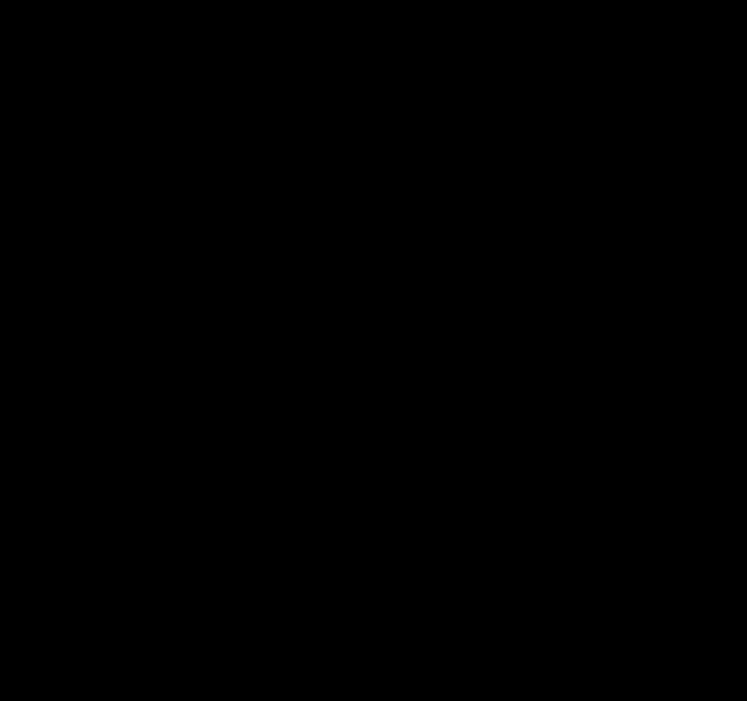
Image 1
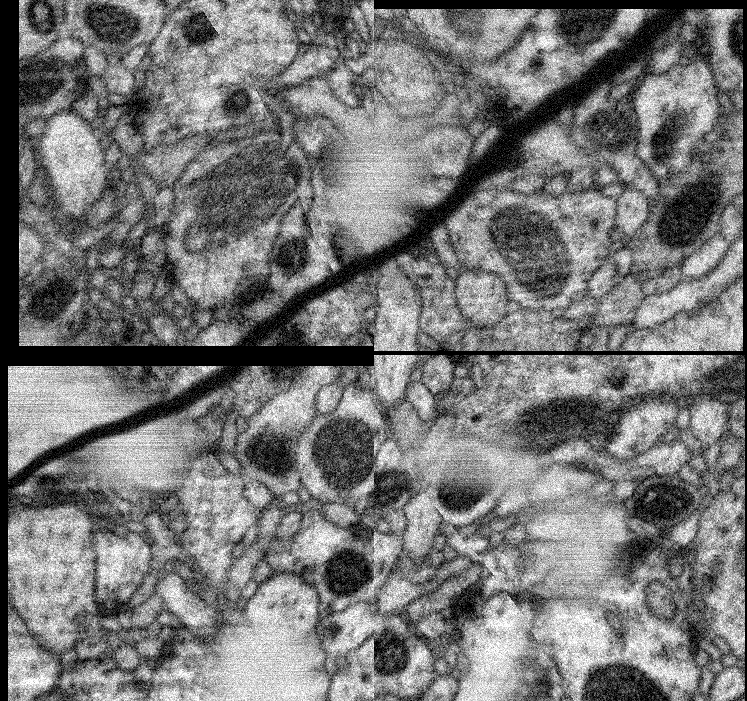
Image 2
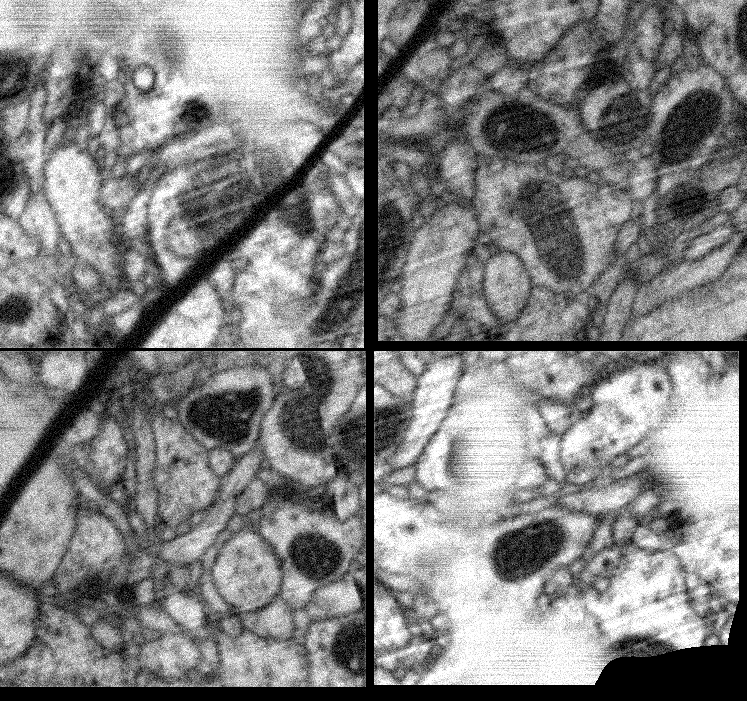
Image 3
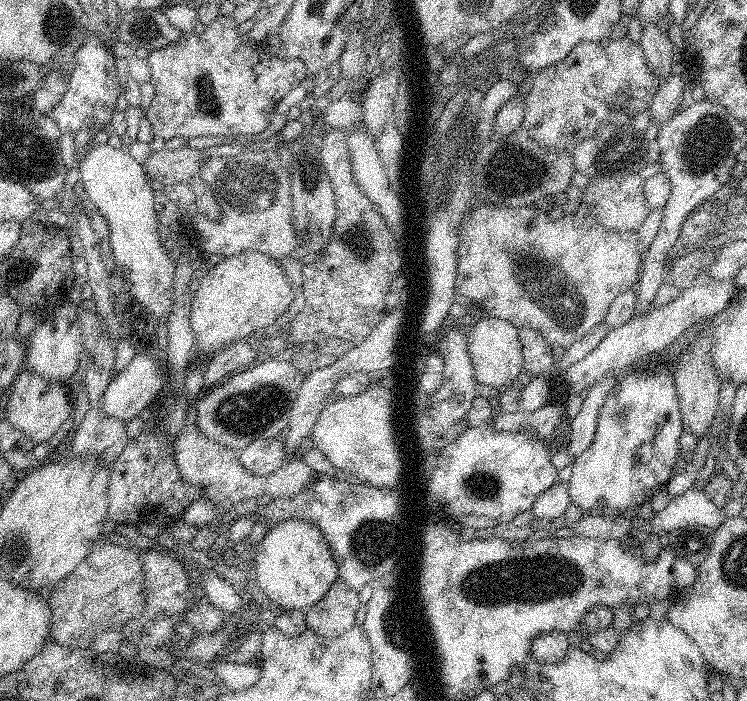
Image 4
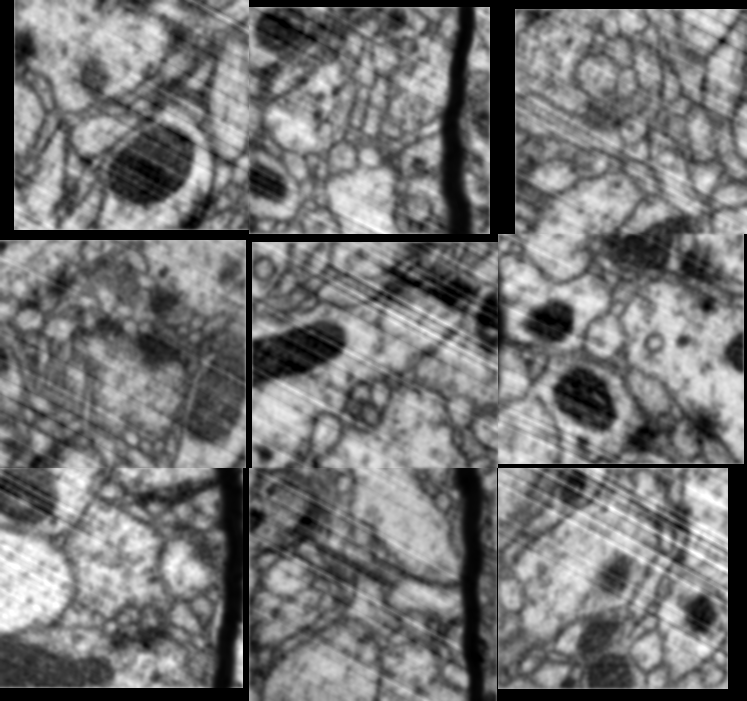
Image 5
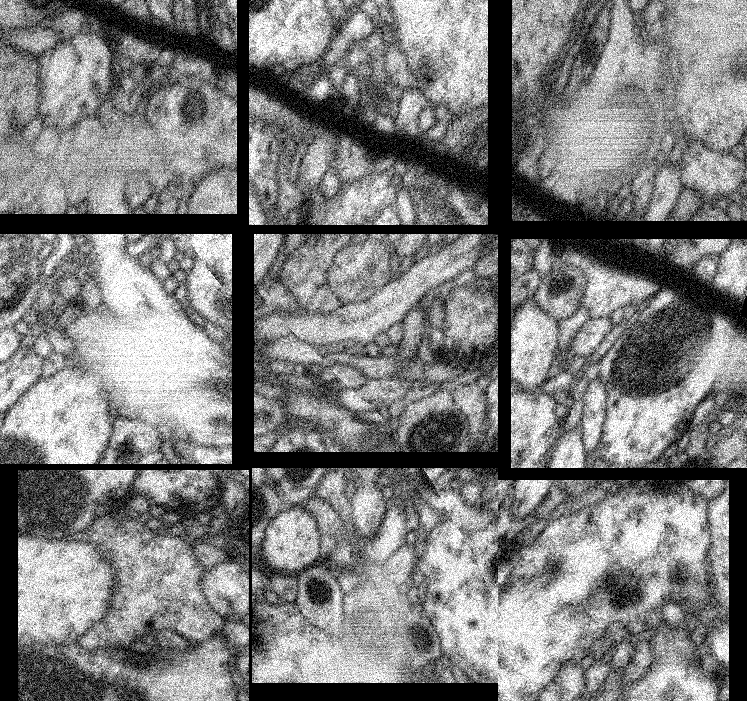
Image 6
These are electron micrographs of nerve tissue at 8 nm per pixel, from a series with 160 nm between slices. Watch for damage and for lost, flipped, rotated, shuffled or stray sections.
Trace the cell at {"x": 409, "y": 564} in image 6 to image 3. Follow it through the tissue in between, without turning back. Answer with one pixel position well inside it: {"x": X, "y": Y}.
{"x": 349, "y": 595}

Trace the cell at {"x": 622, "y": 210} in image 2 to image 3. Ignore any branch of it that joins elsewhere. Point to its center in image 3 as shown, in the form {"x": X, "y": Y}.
{"x": 643, "y": 179}

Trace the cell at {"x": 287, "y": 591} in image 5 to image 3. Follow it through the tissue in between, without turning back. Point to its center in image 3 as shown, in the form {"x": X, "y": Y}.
{"x": 67, "y": 370}

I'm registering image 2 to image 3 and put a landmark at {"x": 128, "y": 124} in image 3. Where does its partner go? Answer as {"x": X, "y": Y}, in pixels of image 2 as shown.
{"x": 152, "y": 126}

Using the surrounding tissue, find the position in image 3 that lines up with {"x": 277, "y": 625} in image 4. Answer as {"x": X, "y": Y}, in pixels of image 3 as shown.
{"x": 221, "y": 613}

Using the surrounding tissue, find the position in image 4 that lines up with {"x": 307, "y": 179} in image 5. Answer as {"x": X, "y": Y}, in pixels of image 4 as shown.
{"x": 77, "y": 167}

